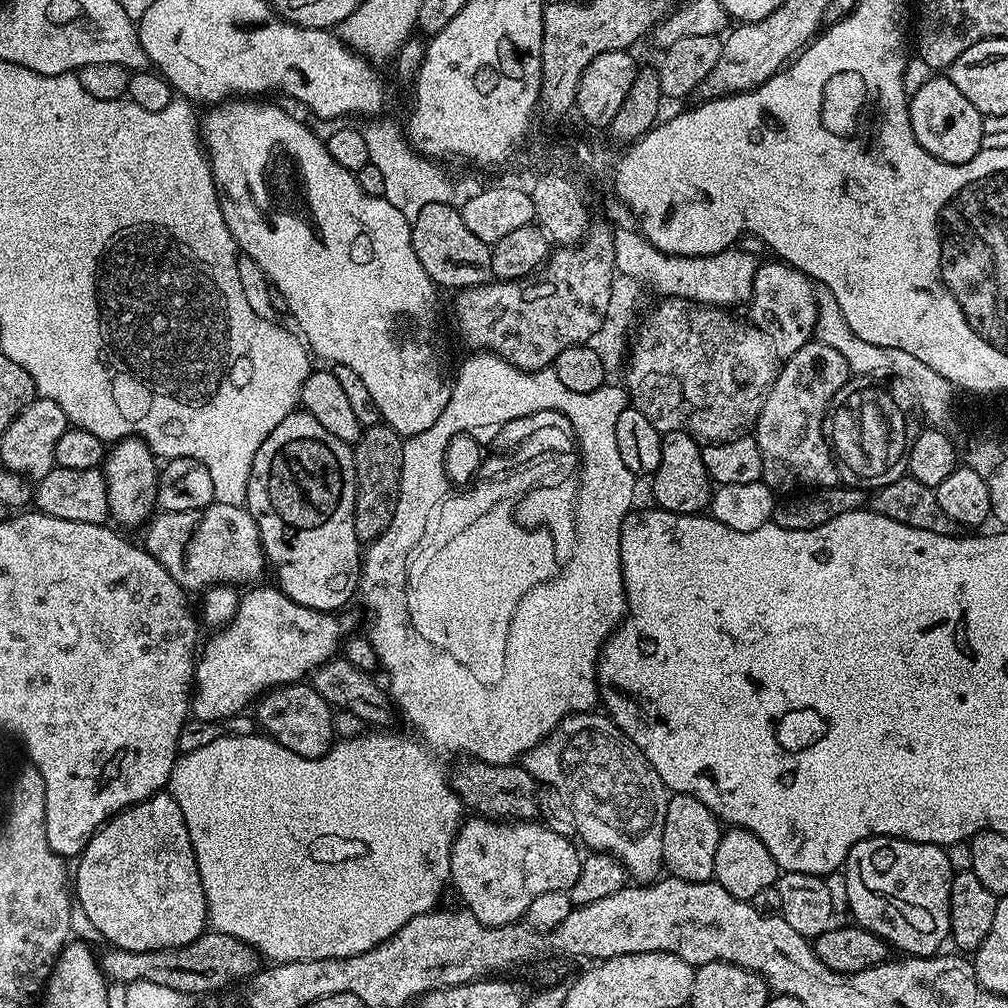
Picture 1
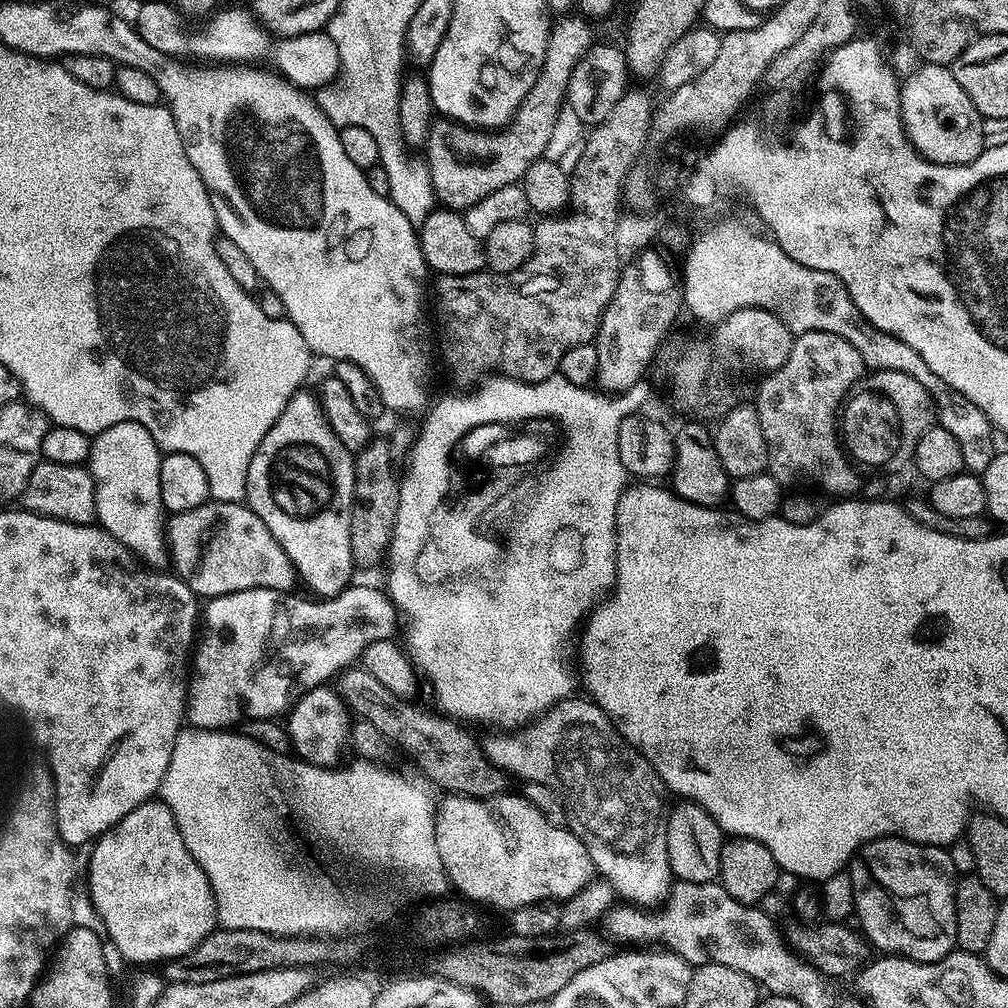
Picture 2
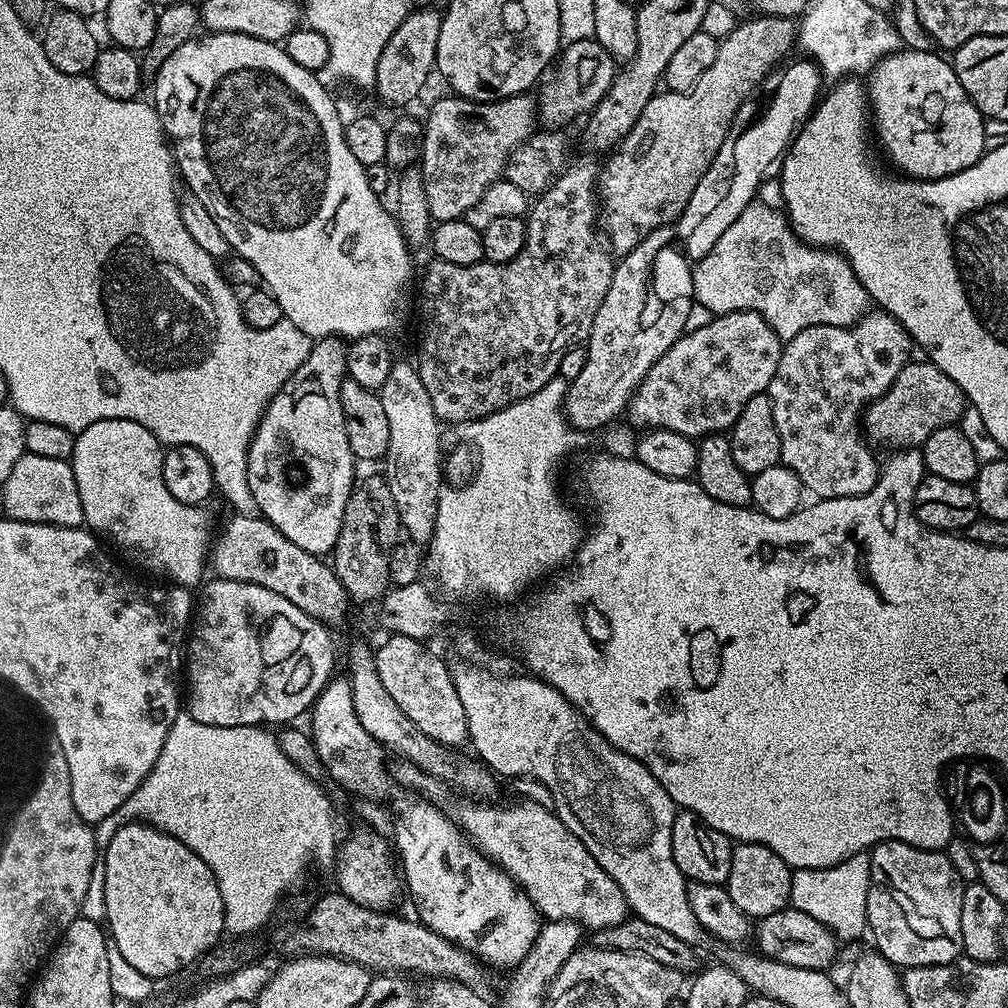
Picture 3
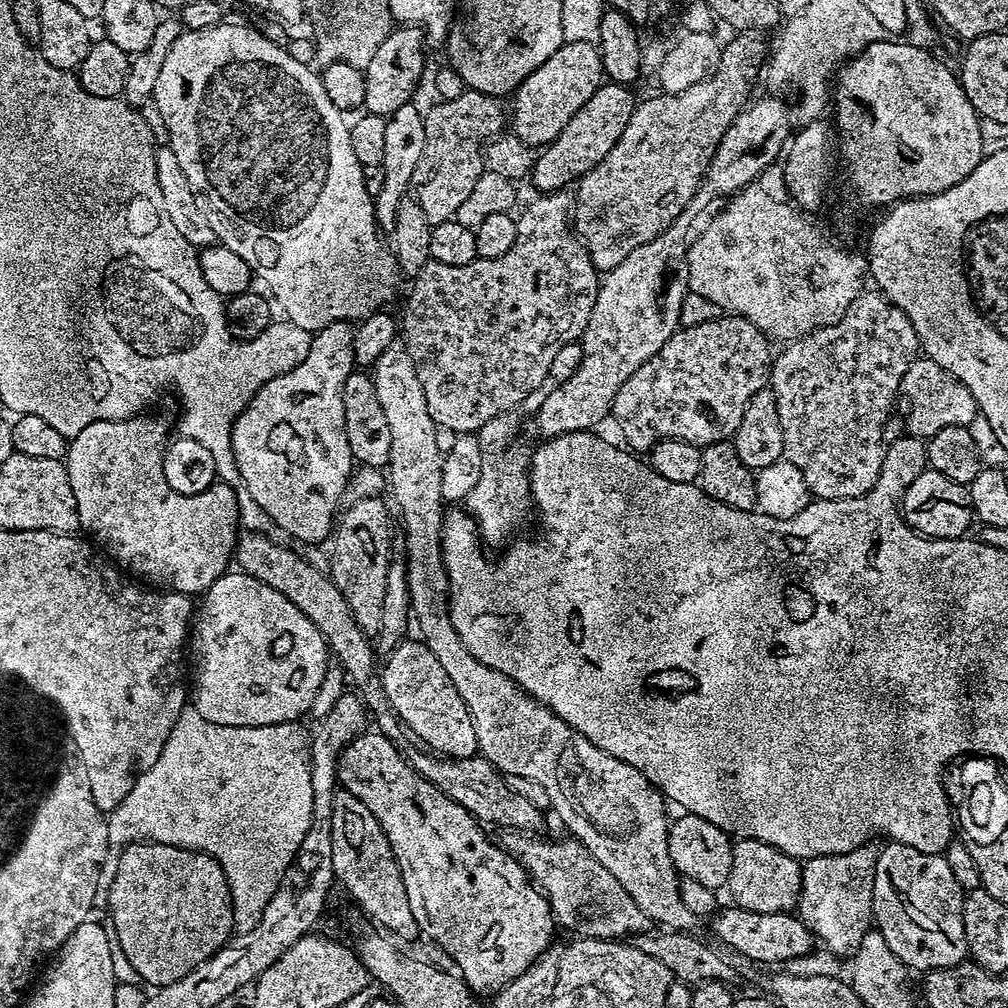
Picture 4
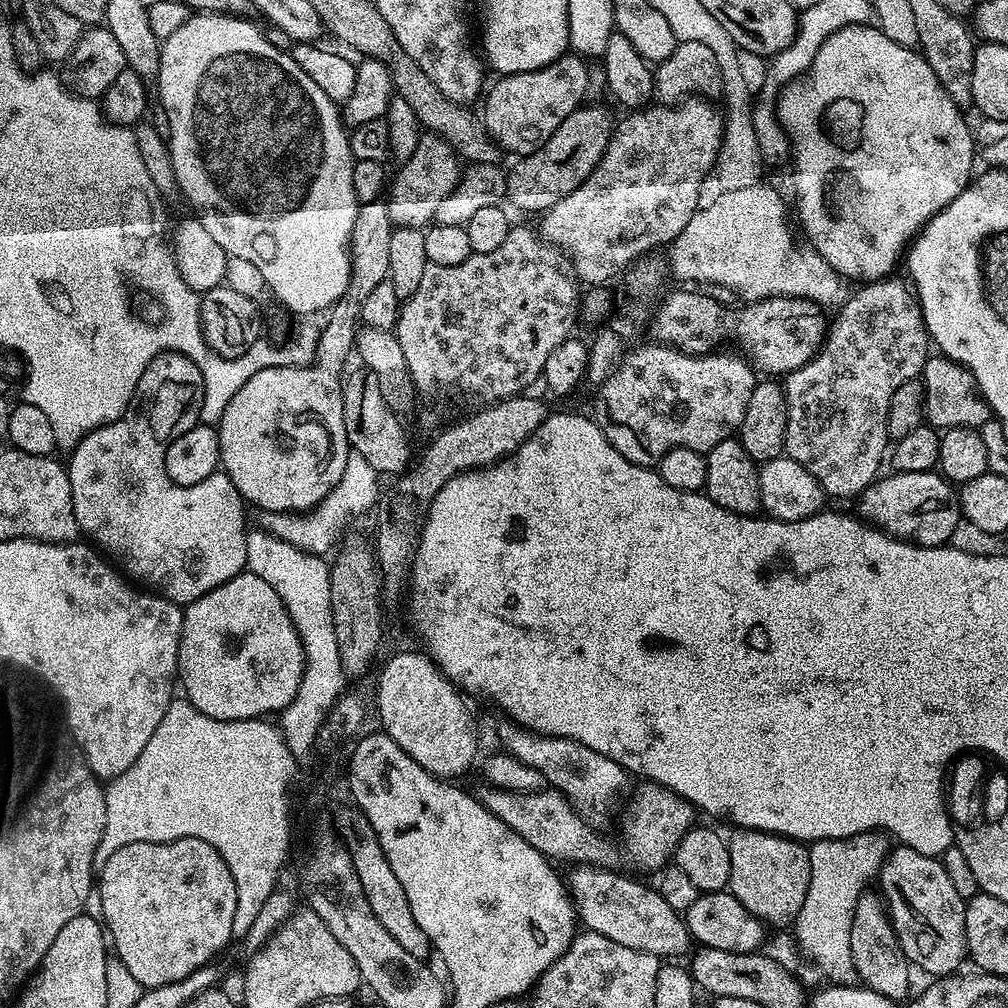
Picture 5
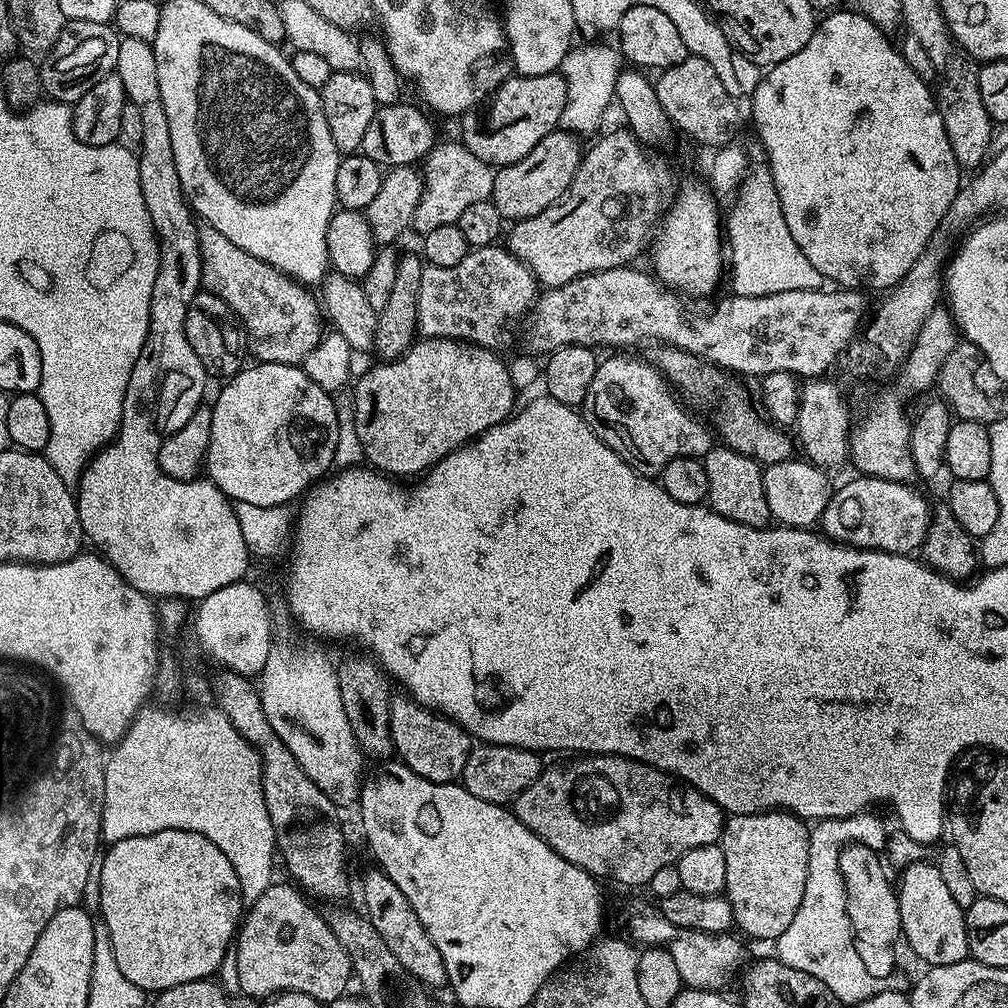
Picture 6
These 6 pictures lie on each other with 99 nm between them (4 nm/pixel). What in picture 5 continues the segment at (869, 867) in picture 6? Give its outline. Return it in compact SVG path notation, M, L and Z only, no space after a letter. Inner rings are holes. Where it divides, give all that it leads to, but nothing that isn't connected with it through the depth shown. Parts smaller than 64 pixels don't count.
M861 895L860 901L856 903L856 913L850 928L850 950L856 975L863 987L897 1002L903 1002L904 999L907 1001L909 962L896 943L896 931L892 929L892 922L888 919L881 897L868 895Z

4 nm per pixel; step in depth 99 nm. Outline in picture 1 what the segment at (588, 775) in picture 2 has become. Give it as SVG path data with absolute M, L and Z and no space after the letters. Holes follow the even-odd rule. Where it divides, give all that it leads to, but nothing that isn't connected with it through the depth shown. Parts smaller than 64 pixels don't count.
M593 710L590 712L576 712L573 716L567 716L541 744L534 746L529 752L524 753L522 766L541 785L549 784L550 786L554 786L568 799L570 806L574 810L574 818L576 819L576 836L579 839L584 839L589 844L589 849L597 852L606 852L610 856L615 856L628 869L628 875L633 881L652 882L661 875L664 862L664 855L662 854L662 830L666 826L666 806L670 799L670 789L662 782L662 778L654 770L654 766L650 766L648 759L640 753L634 741L607 714L600 710Z

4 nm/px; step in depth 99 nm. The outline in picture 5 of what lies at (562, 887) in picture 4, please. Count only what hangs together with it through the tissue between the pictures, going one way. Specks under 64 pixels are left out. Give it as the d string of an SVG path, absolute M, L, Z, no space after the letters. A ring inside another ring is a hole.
M576 866L571 870L566 876L566 887L579 923L587 931L602 934L610 942L618 942L618 946L630 946L630 950L642 950L661 958L680 958L676 956L689 951L688 944L693 939L681 913L675 912L655 888L639 884L620 872L611 872L608 866Z

